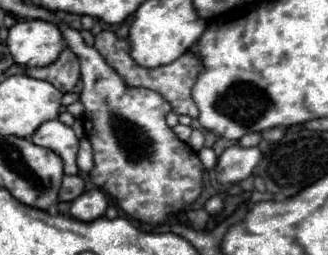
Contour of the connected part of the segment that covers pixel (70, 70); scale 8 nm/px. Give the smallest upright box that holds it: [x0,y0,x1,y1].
[26,48,80,92]

